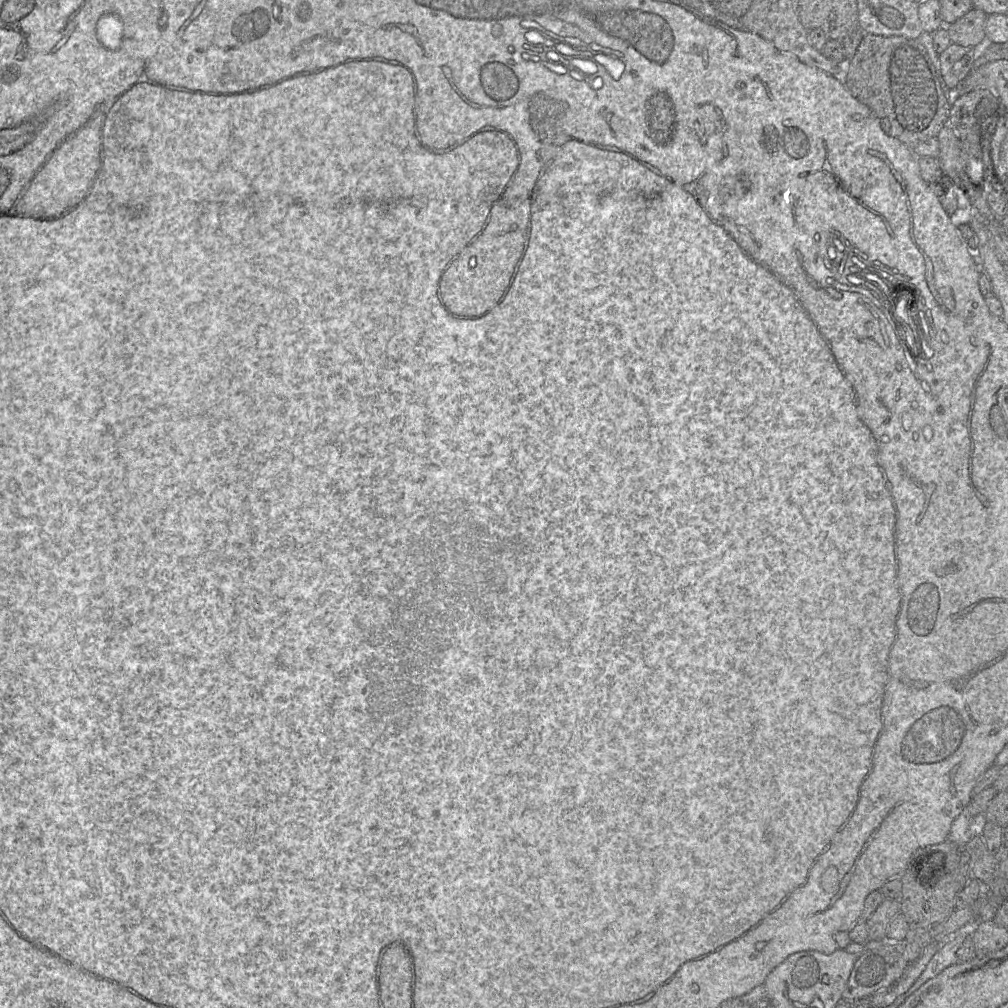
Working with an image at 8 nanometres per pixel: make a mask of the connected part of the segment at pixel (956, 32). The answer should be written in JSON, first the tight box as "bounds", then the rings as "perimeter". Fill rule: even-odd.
{"bounds":[947,8,987,49],"perimeter":[[[973,8],[965,16],[947,26],[952,43],[974,49],[981,49],[986,44],[985,23],[987,15]]]}

